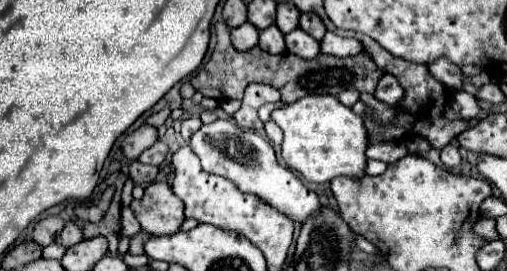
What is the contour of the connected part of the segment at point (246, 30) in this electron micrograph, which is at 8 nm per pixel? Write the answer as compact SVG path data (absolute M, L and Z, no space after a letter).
M245 22L243 26L231 30L231 40L233 40L233 46L235 46L239 52L243 52L243 50L249 50L249 48L257 46L257 42L259 42L259 32L257 32L257 28L255 28L253 24Z

